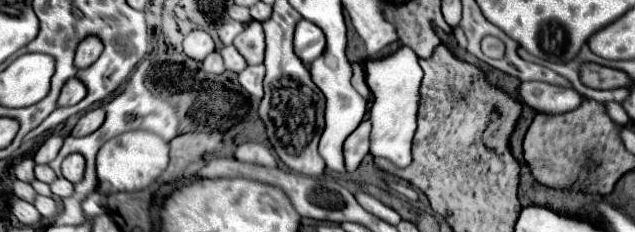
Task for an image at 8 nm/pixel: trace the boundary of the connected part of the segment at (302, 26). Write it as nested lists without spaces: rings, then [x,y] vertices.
[[[301,19],[297,23],[297,29],[295,29],[295,53],[305,65],[311,65],[323,53],[325,46],[325,35],[319,27],[305,21],[305,19]]]

